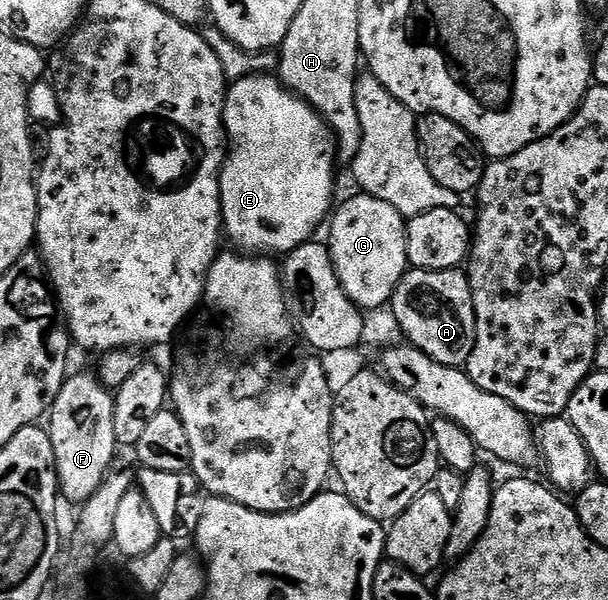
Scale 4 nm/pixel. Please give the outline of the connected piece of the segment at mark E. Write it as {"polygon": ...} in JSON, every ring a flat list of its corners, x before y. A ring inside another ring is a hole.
{"polygon":[[258,75,244,77,228,86,225,131,227,152,221,167,221,219,224,236,233,244,230,246,249,255,284,255,314,240,313,232,326,224,335,205,335,137,325,118,293,90,285,88,276,76]]}

